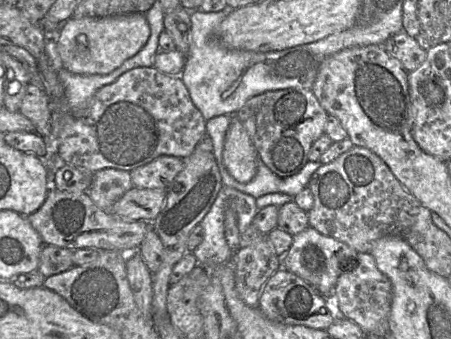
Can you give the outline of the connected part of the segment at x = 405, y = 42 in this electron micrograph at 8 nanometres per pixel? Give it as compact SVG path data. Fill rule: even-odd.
M403 30L389 37L382 46L407 72L416 70L426 58L426 51Z

